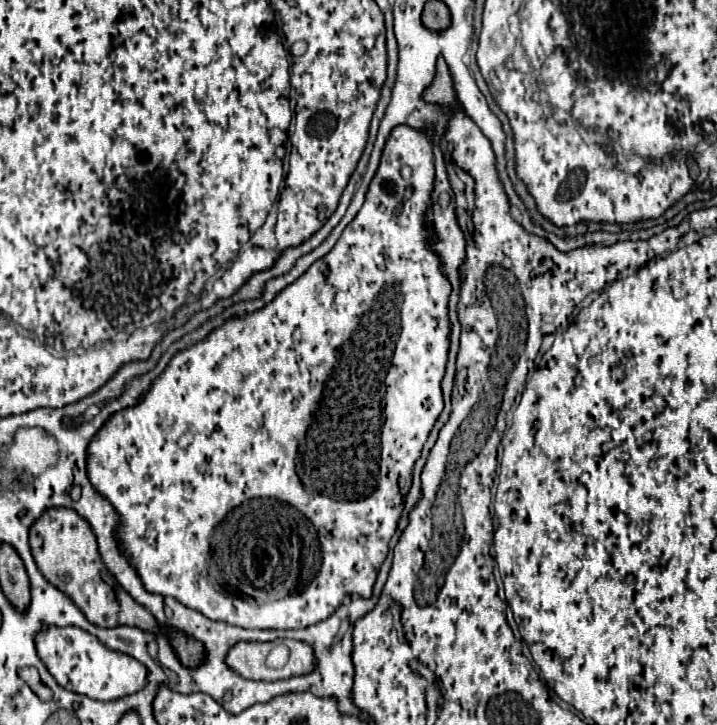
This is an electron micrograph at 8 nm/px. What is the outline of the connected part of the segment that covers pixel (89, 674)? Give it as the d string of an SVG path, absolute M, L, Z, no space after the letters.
M52 626L42 630L36 638L36 648L40 660L62 688L76 694L86 694L92 700L118 700L142 690L148 682L148 670L144 664L128 654L106 648L96 636L74 626Z

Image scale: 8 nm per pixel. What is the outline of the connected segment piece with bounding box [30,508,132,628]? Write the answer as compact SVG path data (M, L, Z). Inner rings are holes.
M72 508L46 510L30 530L30 548L42 576L64 592L82 610L88 622L102 628L132 626L132 596L126 594L106 570L92 528Z

